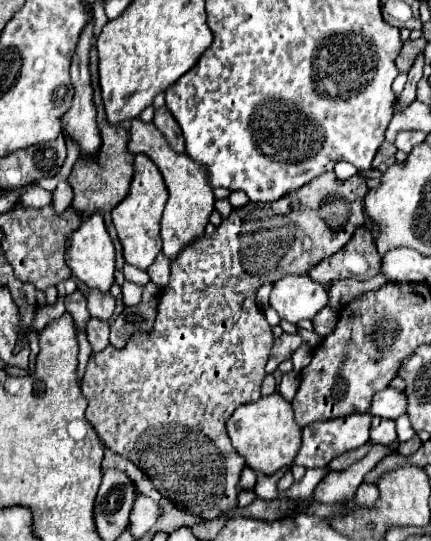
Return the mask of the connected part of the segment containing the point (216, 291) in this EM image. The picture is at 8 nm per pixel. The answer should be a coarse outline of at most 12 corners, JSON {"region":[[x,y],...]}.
{"region":[[360,174],[230,212],[150,332],[92,354],[100,440],[178,508],[236,506],[262,284],[364,226]]}

